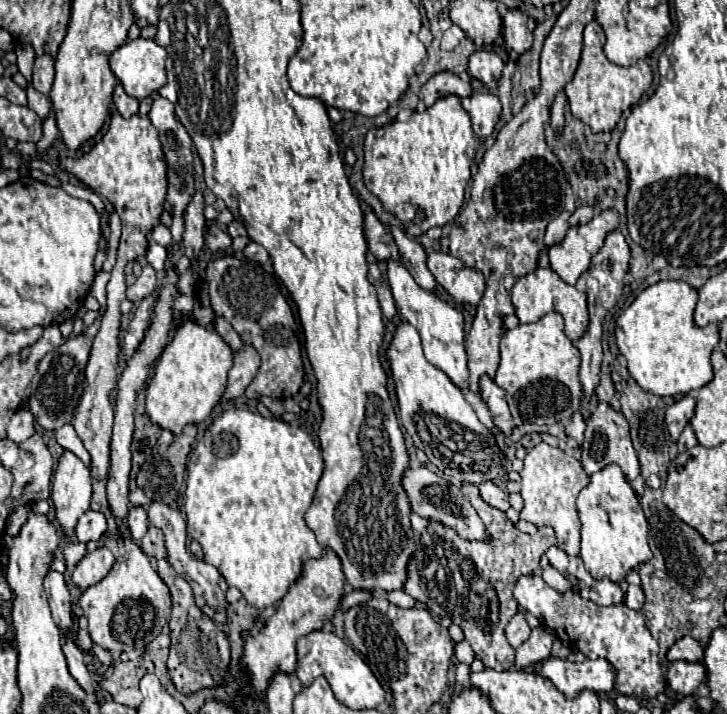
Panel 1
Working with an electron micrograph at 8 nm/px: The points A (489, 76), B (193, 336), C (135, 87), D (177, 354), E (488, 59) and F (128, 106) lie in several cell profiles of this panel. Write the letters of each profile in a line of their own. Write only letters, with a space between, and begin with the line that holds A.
A E
B D
C
F

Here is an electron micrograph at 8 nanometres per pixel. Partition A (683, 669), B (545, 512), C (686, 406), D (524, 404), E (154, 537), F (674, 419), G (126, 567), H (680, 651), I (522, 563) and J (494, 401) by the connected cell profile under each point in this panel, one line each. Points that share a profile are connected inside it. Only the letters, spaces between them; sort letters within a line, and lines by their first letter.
A
B
C F
D
E
G
H
I
J

